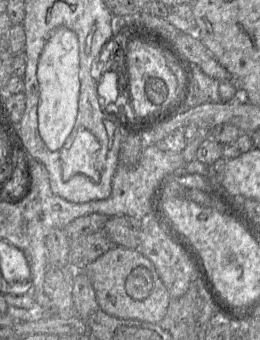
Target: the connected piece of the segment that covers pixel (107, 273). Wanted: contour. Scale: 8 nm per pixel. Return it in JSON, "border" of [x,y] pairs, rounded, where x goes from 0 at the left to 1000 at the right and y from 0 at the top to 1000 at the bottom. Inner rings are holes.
{"border":[[[438,724],[319,791],[396,918],[462,935],[612,953],[662,885],[585,771],[535,735]]]}

